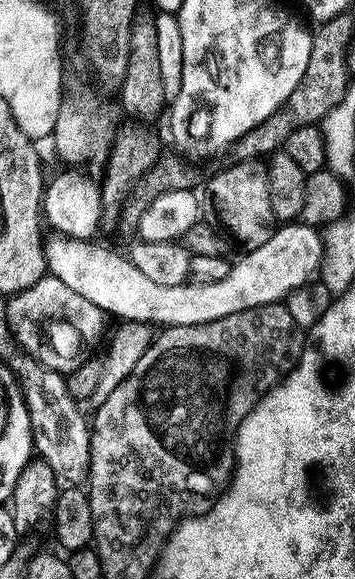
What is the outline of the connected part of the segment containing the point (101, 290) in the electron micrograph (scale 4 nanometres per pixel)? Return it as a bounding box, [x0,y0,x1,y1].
[45,236,230,328]

